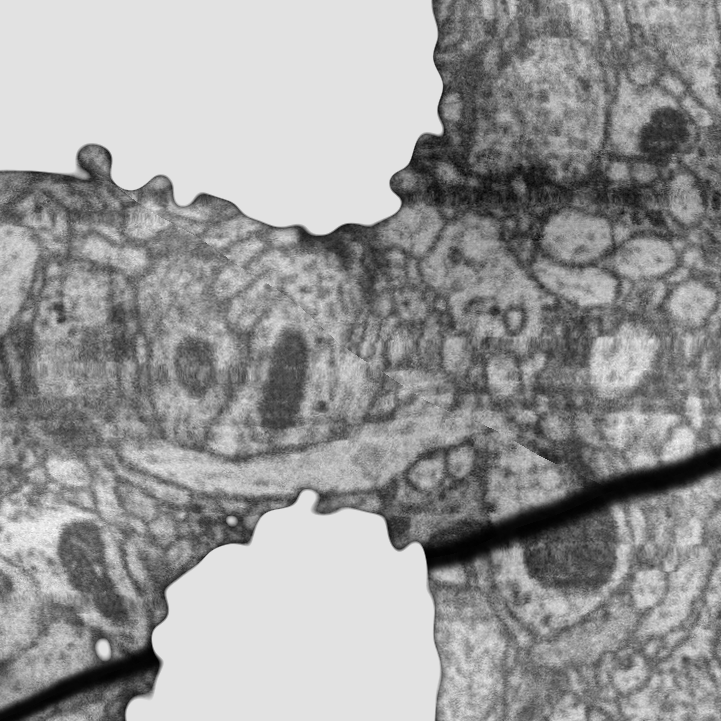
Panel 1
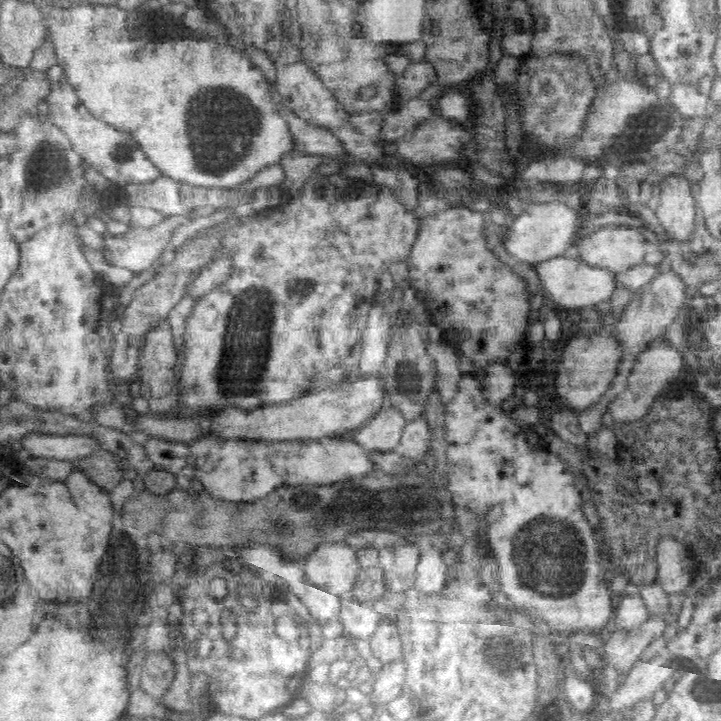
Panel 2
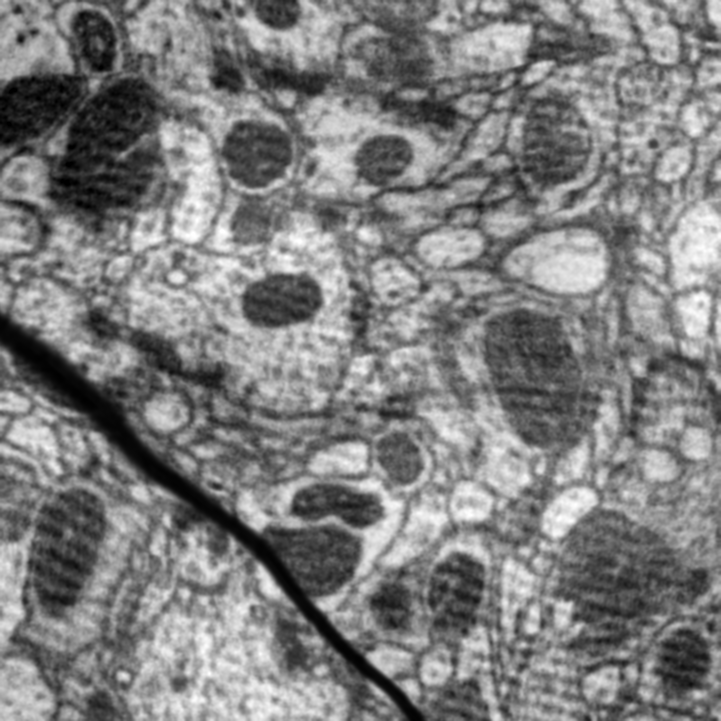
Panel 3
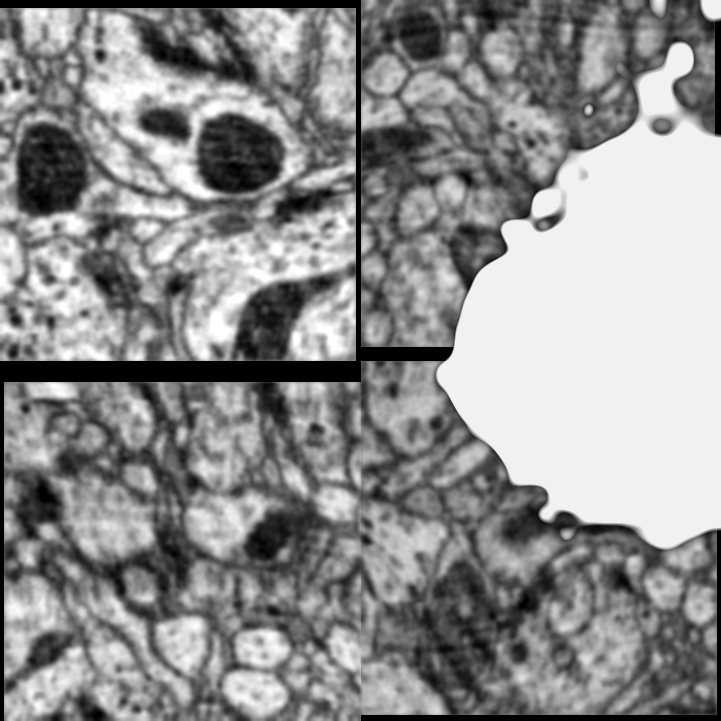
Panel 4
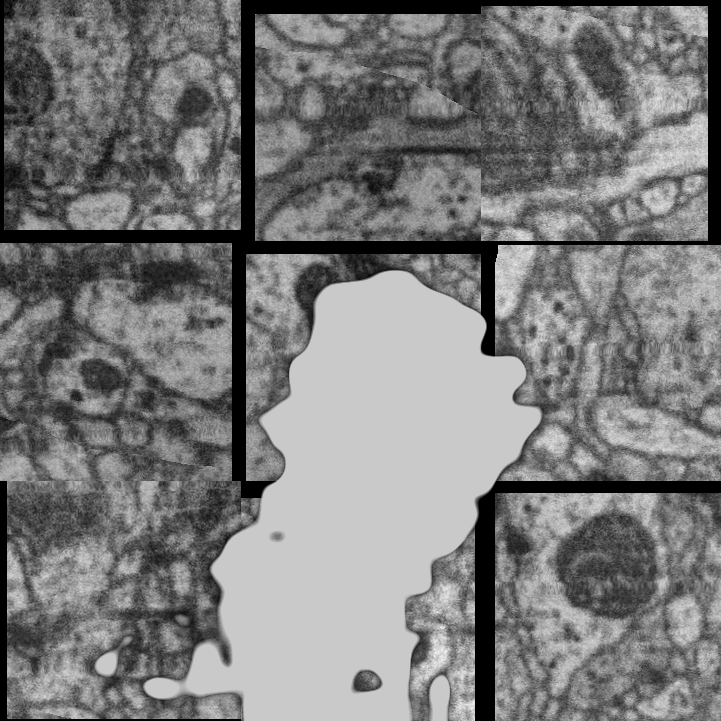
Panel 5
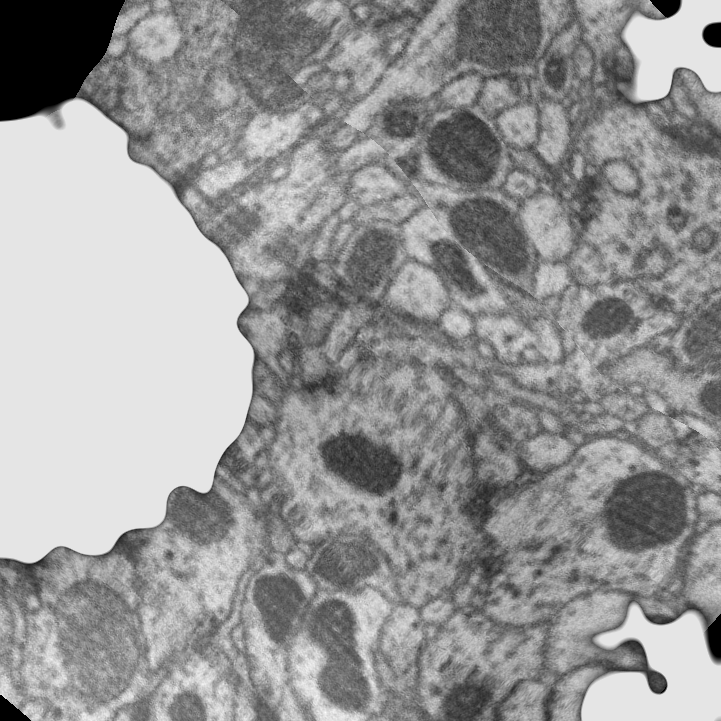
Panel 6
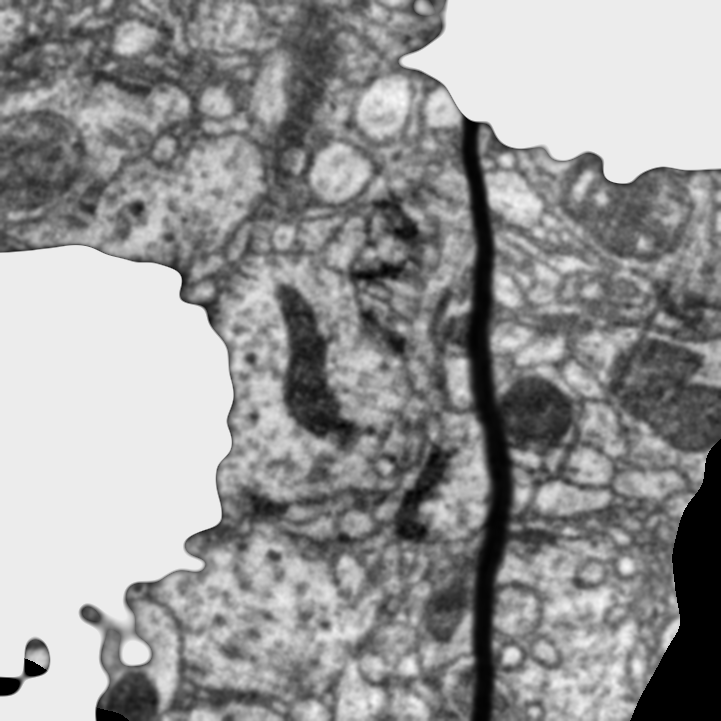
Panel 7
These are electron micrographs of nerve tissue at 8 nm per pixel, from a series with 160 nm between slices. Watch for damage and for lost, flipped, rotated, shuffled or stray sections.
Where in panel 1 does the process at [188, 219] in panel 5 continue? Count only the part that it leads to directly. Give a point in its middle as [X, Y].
[649, 256]

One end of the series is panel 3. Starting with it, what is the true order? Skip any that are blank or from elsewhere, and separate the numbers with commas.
3, 6, 7, 4, 2, 1, 5

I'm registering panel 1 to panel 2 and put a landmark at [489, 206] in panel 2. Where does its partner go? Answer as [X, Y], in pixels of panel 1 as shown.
[504, 216]

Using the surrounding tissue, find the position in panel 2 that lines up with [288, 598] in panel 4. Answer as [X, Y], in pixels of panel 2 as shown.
[628, 203]

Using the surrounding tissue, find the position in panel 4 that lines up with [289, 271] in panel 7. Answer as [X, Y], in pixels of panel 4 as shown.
[59, 645]

